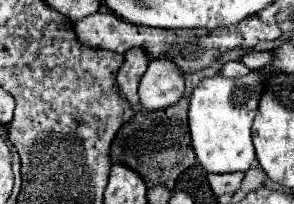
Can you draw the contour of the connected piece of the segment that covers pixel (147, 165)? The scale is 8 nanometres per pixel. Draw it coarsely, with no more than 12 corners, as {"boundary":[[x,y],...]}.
{"boundary":[[189,98],[135,116],[111,144],[111,164],[153,188],[175,188],[195,164]]}

